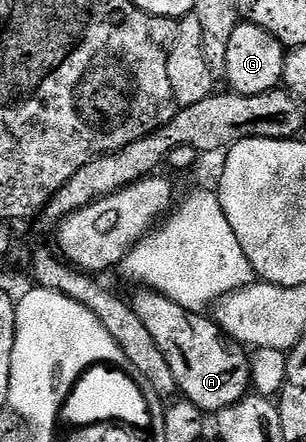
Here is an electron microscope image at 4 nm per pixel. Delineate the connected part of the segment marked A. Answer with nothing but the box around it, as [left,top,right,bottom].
[130,292,252,414]

